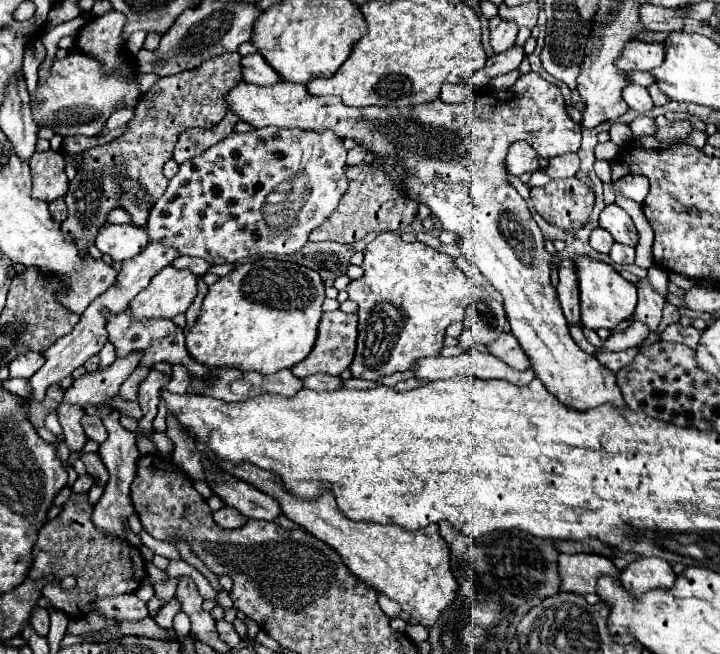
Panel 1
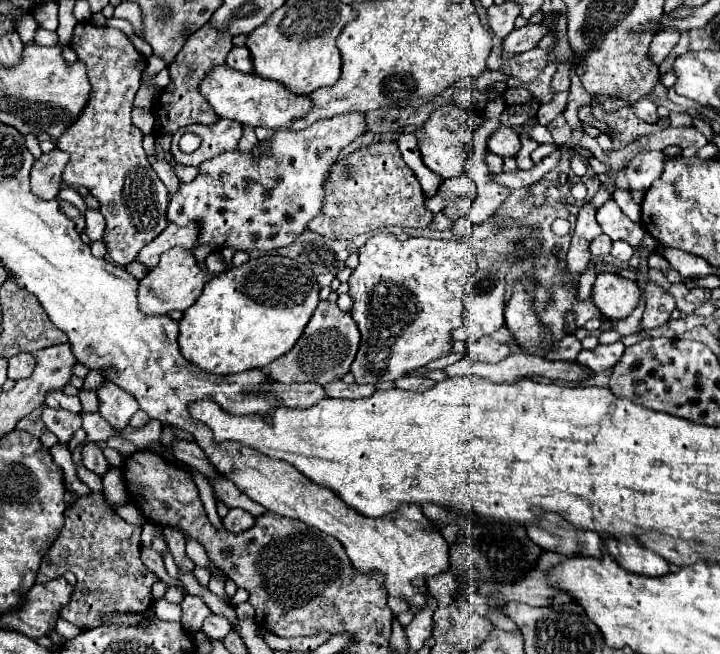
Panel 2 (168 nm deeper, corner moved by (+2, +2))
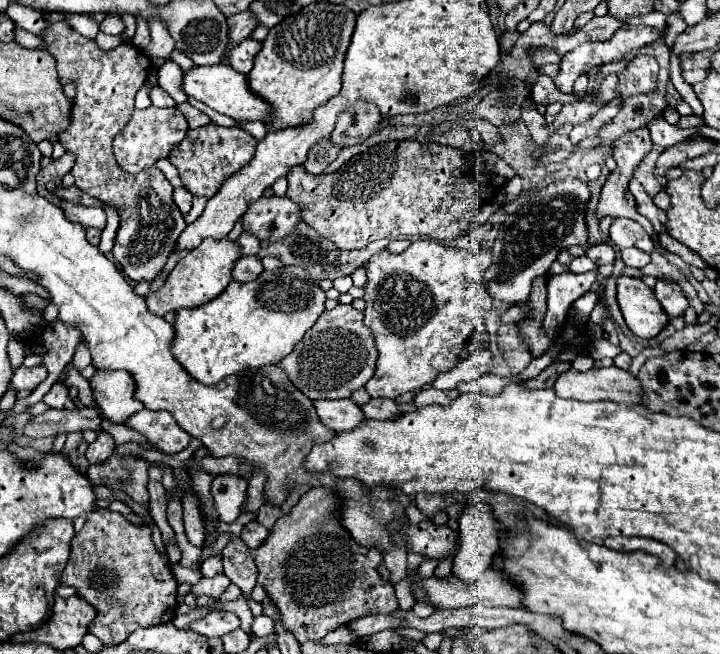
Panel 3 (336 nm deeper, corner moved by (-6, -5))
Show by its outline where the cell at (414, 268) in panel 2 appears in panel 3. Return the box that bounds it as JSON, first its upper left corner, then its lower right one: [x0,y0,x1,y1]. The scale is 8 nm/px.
[364,240,490,398]

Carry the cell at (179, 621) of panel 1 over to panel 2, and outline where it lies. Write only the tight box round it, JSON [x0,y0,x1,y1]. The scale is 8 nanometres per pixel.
[154,599,182,621]

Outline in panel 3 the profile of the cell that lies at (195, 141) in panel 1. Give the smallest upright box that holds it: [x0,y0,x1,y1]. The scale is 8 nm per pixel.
[168,124,258,198]

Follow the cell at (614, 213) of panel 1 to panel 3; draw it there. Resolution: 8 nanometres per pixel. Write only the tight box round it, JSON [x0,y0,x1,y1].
[610,218,654,252]

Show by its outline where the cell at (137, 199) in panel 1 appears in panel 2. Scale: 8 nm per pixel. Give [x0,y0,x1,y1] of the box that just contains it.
[56,23,170,265]

